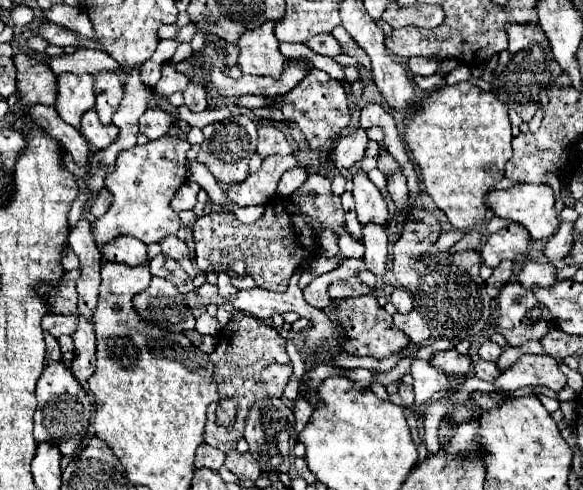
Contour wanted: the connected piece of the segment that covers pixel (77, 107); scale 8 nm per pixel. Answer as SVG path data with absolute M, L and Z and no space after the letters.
M65 73L65 75L57 77L57 85L59 85L59 91L57 91L55 109L61 115L61 119L65 119L69 125L79 129L81 115L95 107L95 89L93 89L95 77L93 75L69 75L69 73Z

